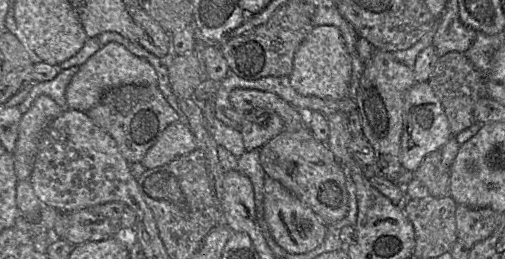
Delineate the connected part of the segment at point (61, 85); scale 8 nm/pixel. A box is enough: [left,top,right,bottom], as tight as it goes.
[18,66,80,114]

